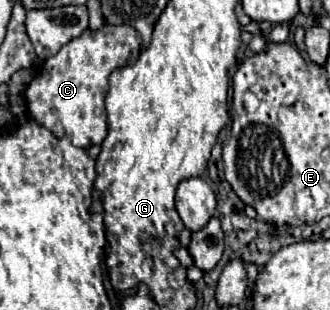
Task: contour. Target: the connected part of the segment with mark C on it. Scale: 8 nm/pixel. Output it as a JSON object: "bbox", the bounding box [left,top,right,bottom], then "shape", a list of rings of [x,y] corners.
{"bbox":[25,22,141,150],"shape":[[[105,22],[99,30],[87,28],[79,38],[73,38],[55,56],[43,62],[43,78],[31,80],[25,92],[29,116],[55,132],[55,136],[69,136],[75,146],[85,150],[101,144],[109,132],[105,112],[109,74],[123,64],[133,64],[139,58],[139,52],[141,36],[133,26],[113,26]]]}

